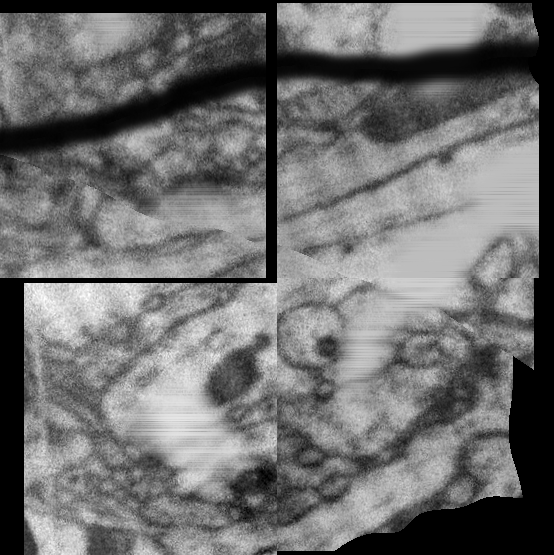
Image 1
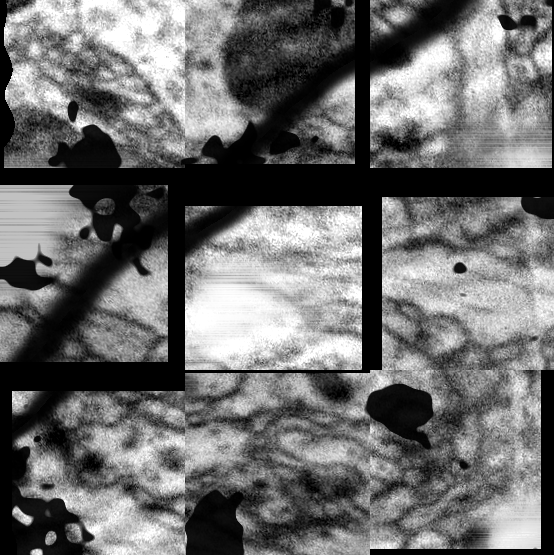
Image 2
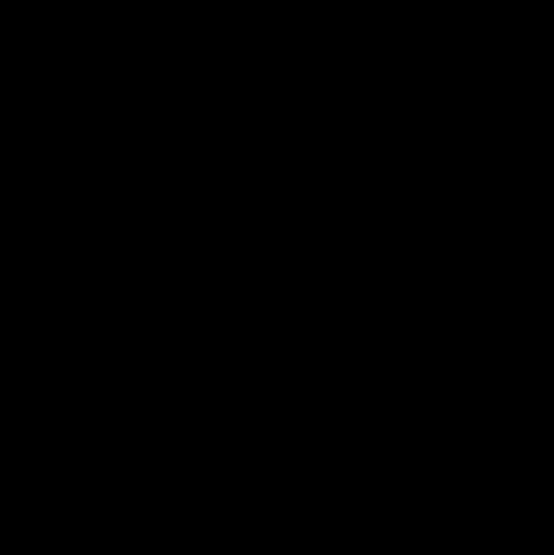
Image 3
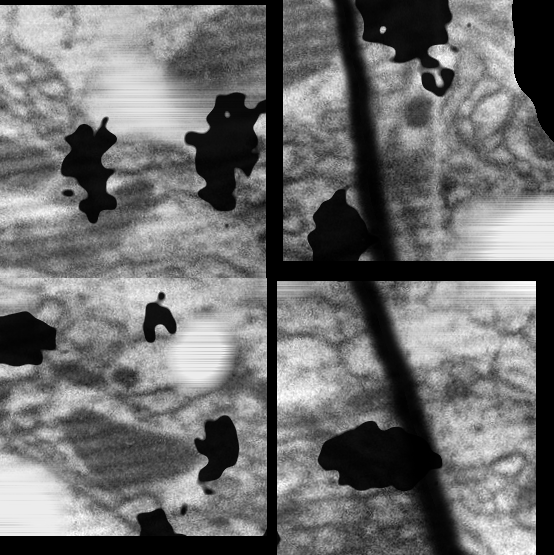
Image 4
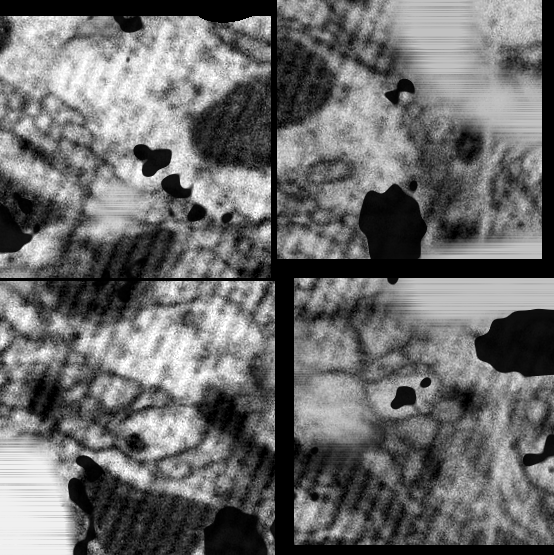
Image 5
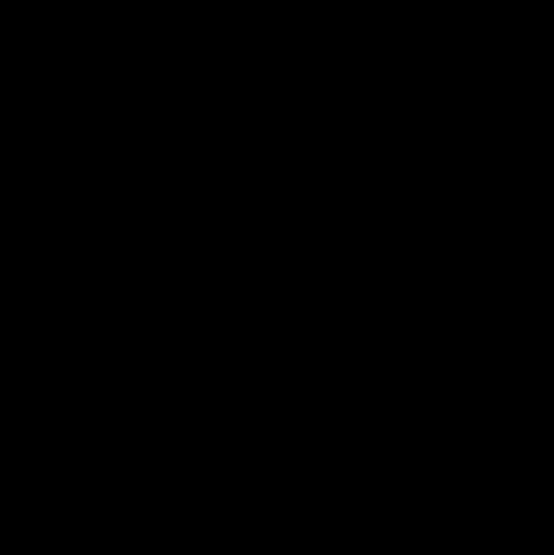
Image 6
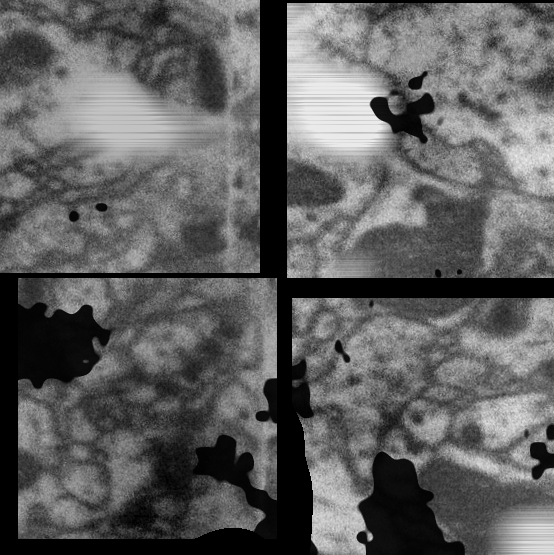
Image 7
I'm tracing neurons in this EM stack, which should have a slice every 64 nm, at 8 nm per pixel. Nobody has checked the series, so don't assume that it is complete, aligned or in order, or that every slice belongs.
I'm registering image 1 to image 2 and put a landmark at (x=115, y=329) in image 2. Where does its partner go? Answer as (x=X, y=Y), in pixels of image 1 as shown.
(x=369, y=300)

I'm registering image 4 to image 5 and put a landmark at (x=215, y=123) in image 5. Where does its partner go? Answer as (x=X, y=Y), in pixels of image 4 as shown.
(x=192, y=67)

